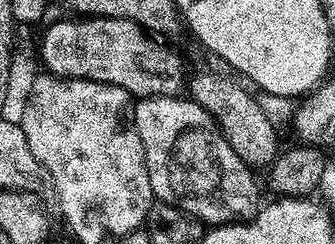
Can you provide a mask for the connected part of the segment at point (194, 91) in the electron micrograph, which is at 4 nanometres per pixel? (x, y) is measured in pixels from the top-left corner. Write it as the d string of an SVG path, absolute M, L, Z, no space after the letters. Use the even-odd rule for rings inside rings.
M218 72L196 73L191 80L190 77L188 80L189 99L194 100L214 119L218 131L226 139L228 146L236 150L236 154L244 163L255 169L262 167L265 169L273 164L274 157L280 151L278 136L274 133L277 132L276 125L268 120L268 115L259 104L259 97L245 83L239 82L233 75L230 76L221 76Z

